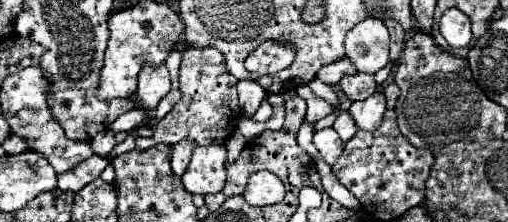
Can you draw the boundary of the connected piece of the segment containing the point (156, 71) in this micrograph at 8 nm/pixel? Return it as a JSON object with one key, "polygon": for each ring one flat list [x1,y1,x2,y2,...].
{"polygon":[[144,65,144,69,140,71,138,77,138,103,142,109,156,109,158,101,170,91,170,73,166,69,166,65,158,65,158,67,150,67]]}

